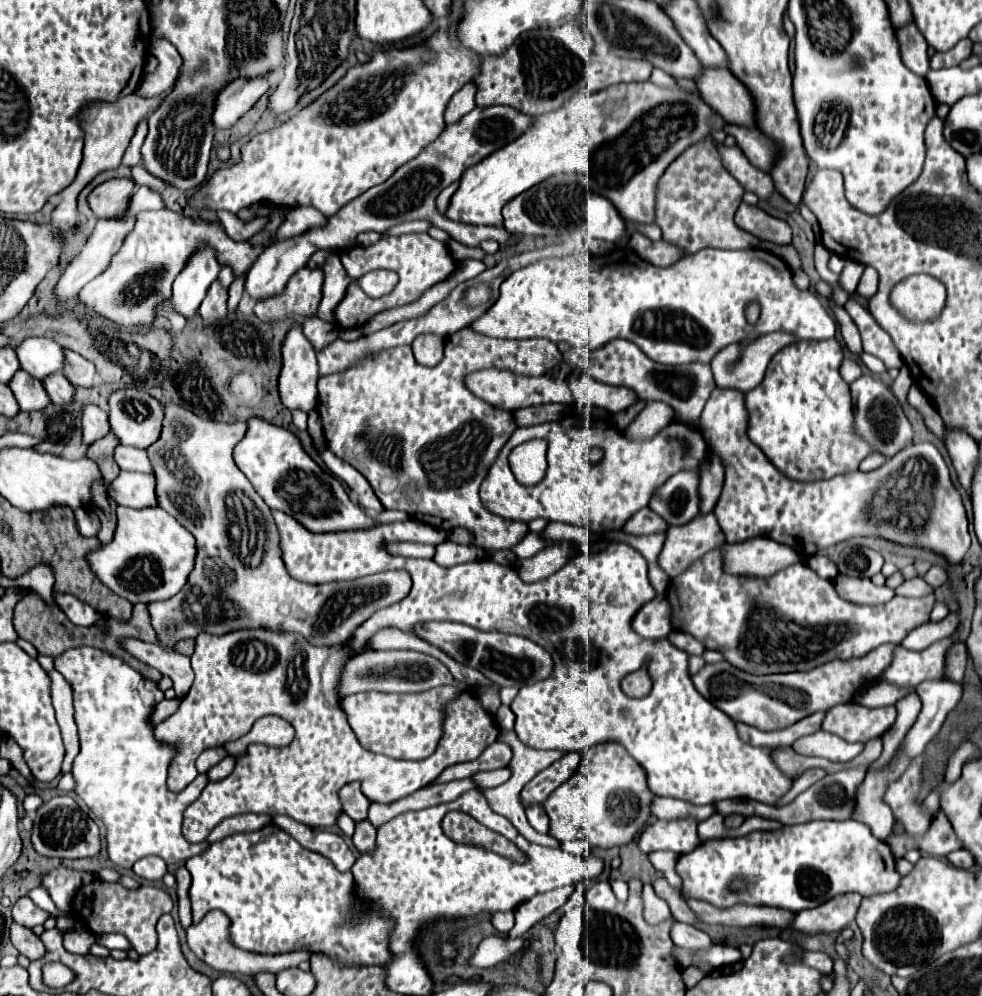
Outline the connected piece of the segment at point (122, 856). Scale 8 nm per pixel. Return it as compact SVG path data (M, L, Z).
M75 647L65 651L61 657L55 659L55 669L71 683L73 687L73 703L75 703L75 721L79 727L79 743L81 751L73 761L73 777L75 777L75 793L85 801L85 805L103 821L107 829L107 853L113 865L131 869L135 861L157 855L165 859L167 865L187 861L193 855L203 853L209 843L189 843L181 833L183 811L191 805L203 787L209 783L205 773L198 774L193 783L181 791L171 793L167 789L167 773L169 763L175 759L175 747L167 745L153 735L151 713L155 705L163 699L163 691L153 683L147 681L141 673L131 669L123 659L111 657L93 647Z

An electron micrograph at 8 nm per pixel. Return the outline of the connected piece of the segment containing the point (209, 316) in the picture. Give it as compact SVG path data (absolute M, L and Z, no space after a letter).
M219 281L209 287L199 315L203 319L203 325L215 325L215 321L223 321L223 317L227 317L227 289L223 289Z

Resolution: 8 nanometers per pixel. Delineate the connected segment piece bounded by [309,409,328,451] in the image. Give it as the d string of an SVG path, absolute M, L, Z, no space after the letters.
M313 409L311 413L309 413L309 435L313 437L313 441L317 443L317 447L323 451L323 449L327 449L328 445L325 443L325 439L323 439L323 427L321 427L321 417L319 417L319 413L317 413L317 409Z

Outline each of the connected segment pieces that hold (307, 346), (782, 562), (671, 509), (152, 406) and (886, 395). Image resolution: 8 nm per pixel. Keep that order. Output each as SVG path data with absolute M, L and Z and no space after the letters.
M293 327L283 341L283 369L279 373L279 395L285 407L311 411L317 405L317 359L315 349L303 335L301 327Z
M755 537L741 543L725 543L723 559L727 573L769 577L793 563L801 561L801 555L769 537Z
M693 469L675 473L653 493L649 505L669 525L689 523L701 511L699 473Z
M133 387L119 389L109 399L111 431L119 437L121 445L147 449L147 445L153 445L159 439L159 433L163 429L163 417L165 417L163 405L155 397L151 397L149 393L145 393L141 389L133 389Z
M861 375L857 381L851 383L851 395L853 395L857 433L865 437L873 445L875 451L883 455L895 455L897 451L901 451L905 445L911 443L911 437L913 437L911 423L905 417L901 403L883 381L871 375Z

